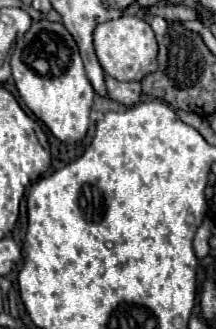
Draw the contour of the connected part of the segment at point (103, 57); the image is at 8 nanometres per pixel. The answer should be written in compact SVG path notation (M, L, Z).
M120 16L116 20L98 24L94 30L94 48L104 72L122 82L128 82L128 80L140 82L142 78L146 78L158 68L158 62L156 62L158 44L154 38L154 30L144 18L138 18L138 16Z

